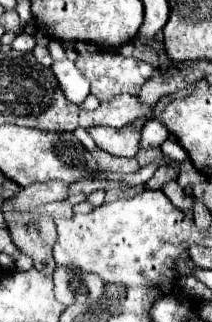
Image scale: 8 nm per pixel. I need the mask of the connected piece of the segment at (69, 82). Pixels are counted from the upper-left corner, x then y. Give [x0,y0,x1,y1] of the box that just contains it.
[52,60,90,104]

